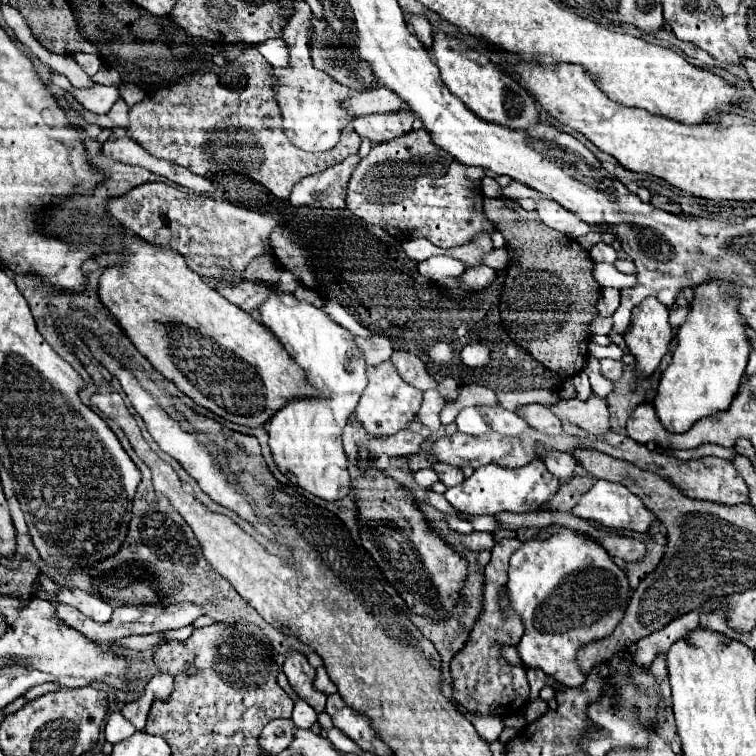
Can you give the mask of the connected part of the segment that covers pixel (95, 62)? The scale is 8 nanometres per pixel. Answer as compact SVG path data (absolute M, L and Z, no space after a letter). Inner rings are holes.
M74 53L72 57L78 61L78 65L80 65L88 75L94 75L94 73L98 71L98 67L100 67L98 55L90 55L90 53Z

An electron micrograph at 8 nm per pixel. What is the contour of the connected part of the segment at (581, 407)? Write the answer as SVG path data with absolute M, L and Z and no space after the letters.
M590 395L586 401L580 399L562 399L554 405L550 405L552 413L560 419L568 419L576 423L578 427L586 429L592 435L604 435L610 433L610 417L608 417L608 405L604 397Z

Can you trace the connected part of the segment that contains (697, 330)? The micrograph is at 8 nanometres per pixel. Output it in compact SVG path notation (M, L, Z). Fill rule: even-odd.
M716 279L692 287L694 297L690 303L686 323L678 327L678 335L676 335L678 343L672 353L672 363L666 367L666 371L662 371L658 395L656 395L656 401L652 403L660 423L670 433L684 433L690 425L694 425L694 421L714 415L716 411L724 411L732 403L732 399L738 391L740 379L742 379L746 363L748 363L748 355L752 351L752 345L746 335L744 317L742 317L742 313L738 313L740 299L734 295L736 289L738 289L736 285L726 283L726 281L716 281Z

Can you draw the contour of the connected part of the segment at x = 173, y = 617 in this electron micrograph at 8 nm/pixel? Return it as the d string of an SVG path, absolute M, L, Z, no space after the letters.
M58 603L56 605L56 615L60 615L60 621L64 621L64 625L84 633L84 637L92 637L92 641L96 643L108 643L120 637L128 637L128 635L140 635L140 633L156 633L156 631L170 631L170 629L178 629L184 625L194 623L198 617L204 615L204 605L192 605L192 603L176 603L176 605L168 605L168 607L158 607L158 605L132 605L132 607L116 607L114 615L108 623L98 625L94 623L90 617L82 615L76 607L72 605L64 605Z

